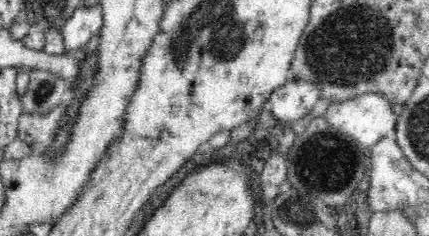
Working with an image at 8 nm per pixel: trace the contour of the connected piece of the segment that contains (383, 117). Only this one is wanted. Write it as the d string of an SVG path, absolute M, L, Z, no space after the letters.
M363 93L343 102L332 102L322 118L326 118L326 124L333 129L342 131L345 135L350 135L359 142L359 145L370 148L382 137L387 137L396 133L398 116L394 114L392 102L386 96L378 93Z

